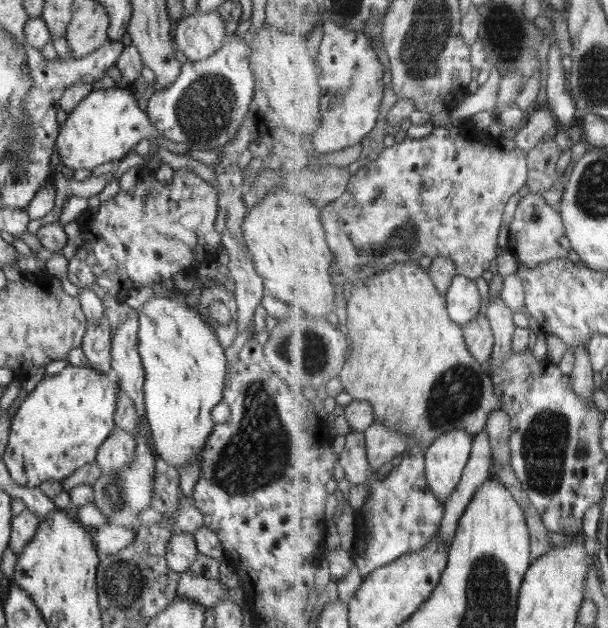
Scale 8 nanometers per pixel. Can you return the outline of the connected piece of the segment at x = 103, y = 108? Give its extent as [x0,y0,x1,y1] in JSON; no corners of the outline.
[55,85,160,171]

